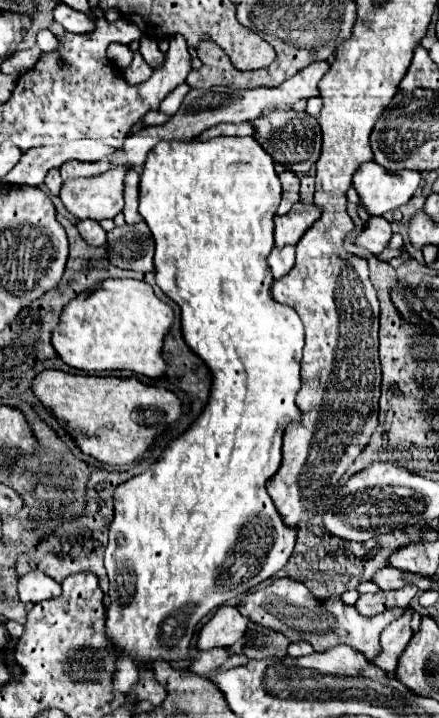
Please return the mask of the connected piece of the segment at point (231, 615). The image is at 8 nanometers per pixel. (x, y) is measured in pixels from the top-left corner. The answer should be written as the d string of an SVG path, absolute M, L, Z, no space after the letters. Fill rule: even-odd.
M221 606L215 616L201 628L197 648L209 650L215 646L231 646L247 632L249 618L245 618L235 606Z

